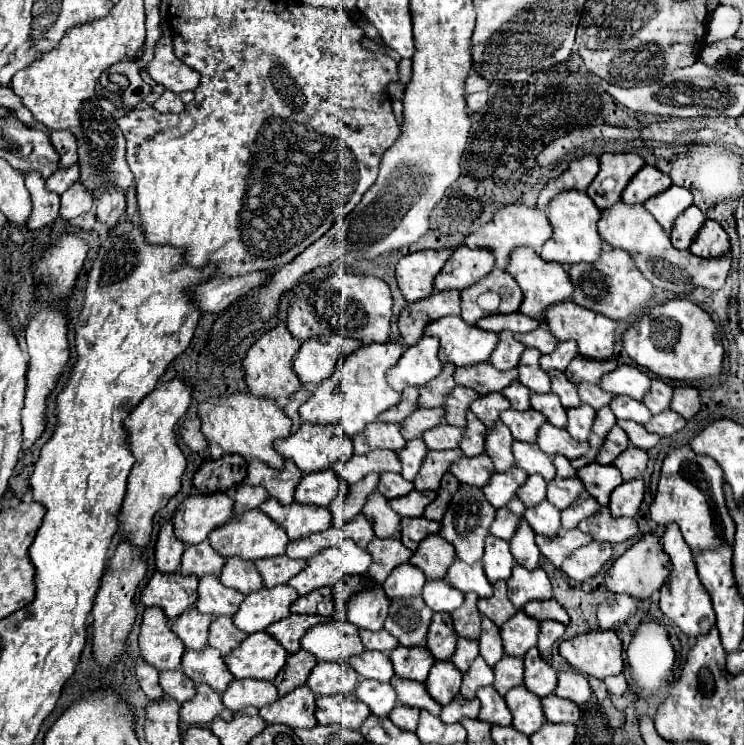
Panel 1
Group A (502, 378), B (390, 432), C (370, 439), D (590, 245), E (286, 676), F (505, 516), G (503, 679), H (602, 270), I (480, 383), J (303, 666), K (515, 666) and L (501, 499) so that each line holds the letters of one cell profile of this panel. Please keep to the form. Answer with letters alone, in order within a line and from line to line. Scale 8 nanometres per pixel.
A I
B C
D
E J
F
G K
H
L

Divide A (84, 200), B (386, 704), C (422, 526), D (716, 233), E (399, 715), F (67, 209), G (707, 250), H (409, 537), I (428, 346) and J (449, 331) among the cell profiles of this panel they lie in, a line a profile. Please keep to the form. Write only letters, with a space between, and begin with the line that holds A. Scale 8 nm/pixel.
A F
B
C H
D G
E
I
J

